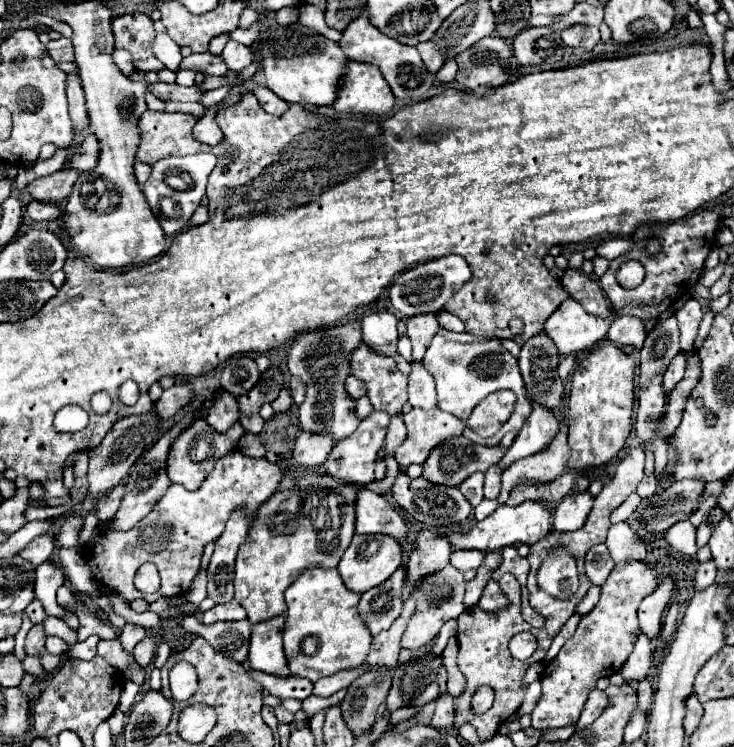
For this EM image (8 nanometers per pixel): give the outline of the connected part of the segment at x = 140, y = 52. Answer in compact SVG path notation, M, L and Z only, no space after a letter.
M125 14L113 18L113 36L115 48L125 48L133 54L135 64L145 60L151 52L151 44L155 40L153 20L147 14Z

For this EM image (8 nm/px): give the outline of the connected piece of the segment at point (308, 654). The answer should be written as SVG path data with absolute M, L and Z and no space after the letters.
M313 568L313 570L303 572L287 588L285 602L287 602L289 610L287 610L285 630L283 630L283 644L285 644L285 658L287 658L287 664L289 664L289 670L293 676L301 676L311 682L317 682L323 676L331 676L341 670L353 670L353 668L359 668L361 664L365 664L365 658L367 658L369 646L371 646L371 634L369 634L365 622L357 614L359 594L351 592L343 584L337 568L331 568L331 570Z

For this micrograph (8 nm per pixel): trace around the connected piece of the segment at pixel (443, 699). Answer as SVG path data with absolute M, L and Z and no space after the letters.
M449 692L439 694L439 698L435 700L435 714L431 724L435 728L451 728L453 726L453 696L449 696Z

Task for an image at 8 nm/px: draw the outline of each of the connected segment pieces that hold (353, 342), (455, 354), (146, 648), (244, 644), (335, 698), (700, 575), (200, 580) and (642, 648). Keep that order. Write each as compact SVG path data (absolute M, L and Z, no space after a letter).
M349 322L345 326L333 326L319 332L303 334L295 340L289 350L289 372L299 376L307 384L307 398L299 406L299 426L303 432L329 434L335 442L347 438L355 432L359 420L353 414L353 400L345 394L343 382L349 376L349 356L361 342L359 322Z
M441 328L433 342L429 344L425 358L423 358L423 366L427 368L427 372L431 372L431 376L435 378L435 386L437 386L437 398L439 398L439 408L443 412L449 412L461 420L467 420L471 410L491 392L497 392L501 388L509 388L517 394L517 408L513 410L511 418L505 422L505 426L491 438L481 438L477 436L471 428L463 430L463 436L473 440L475 444L483 444L483 446L497 446L501 442L501 438L511 432L511 430L521 430L523 422L527 420L527 416L531 414L531 402L527 398L527 390L523 386L521 374L519 374L519 366L517 360L499 344L497 338L493 340L479 340L479 342L457 342L457 332L449 332L445 328Z
M149 634L145 636L133 650L133 658L137 664L151 664L153 662L153 656L155 656L155 648L157 648L157 642L155 642L155 636Z
M249 620L215 622L199 630L199 636L203 636L213 646L215 652L237 662L245 662L247 658L249 634L251 634Z
M343 690L341 692L337 692L337 694L333 694L333 696L329 696L329 698L319 698L319 696L309 696L309 698L305 698L303 700L303 712L305 714L309 714L309 716L313 716L313 714L317 714L319 710L323 710L323 708L327 708L327 706L333 706L333 704L339 704L343 700Z
M707 560L707 562L701 562L699 564L699 570L697 570L697 576L695 576L695 588L697 590L703 590L707 586L711 586L717 578L717 566L715 566L715 560Z
M201 570L201 572L195 576L195 580L193 580L189 592L185 594L185 598L187 598L191 604L199 606L199 604L207 598L207 588L205 588L205 586L207 586L207 574Z
M639 632L637 642L635 642L635 650L631 652L631 656L627 658L627 662L623 664L621 676L629 678L629 680L637 680L637 682L643 680L647 676L647 672L649 672L651 656L653 656L651 640Z

